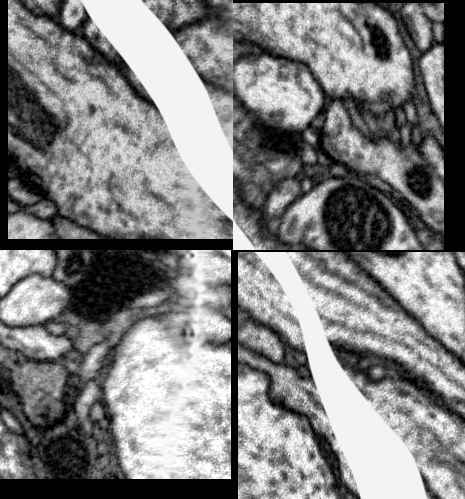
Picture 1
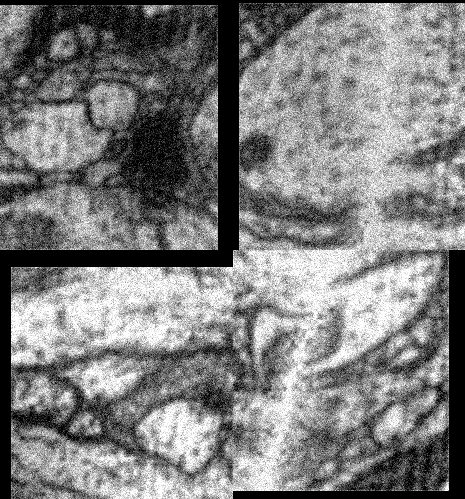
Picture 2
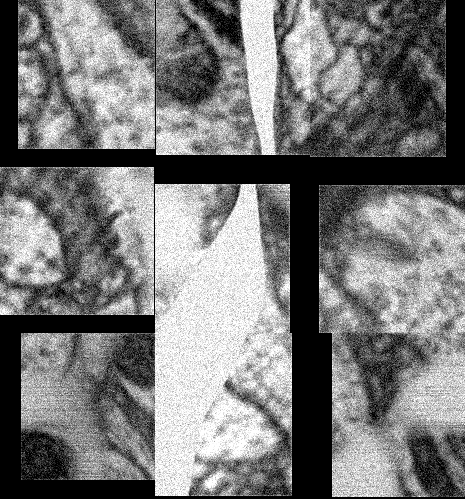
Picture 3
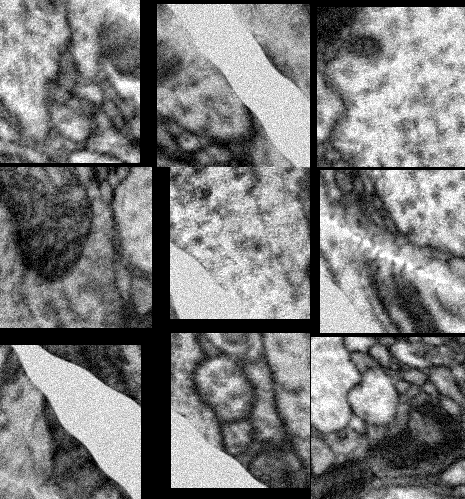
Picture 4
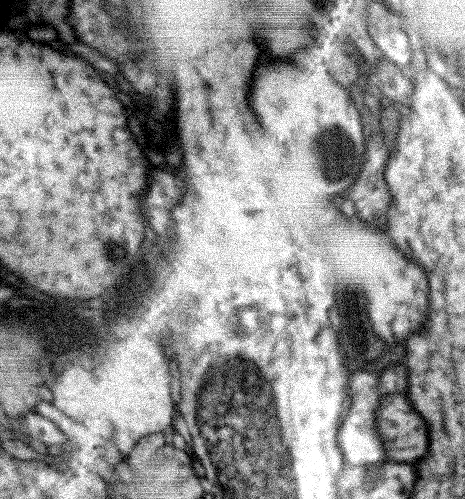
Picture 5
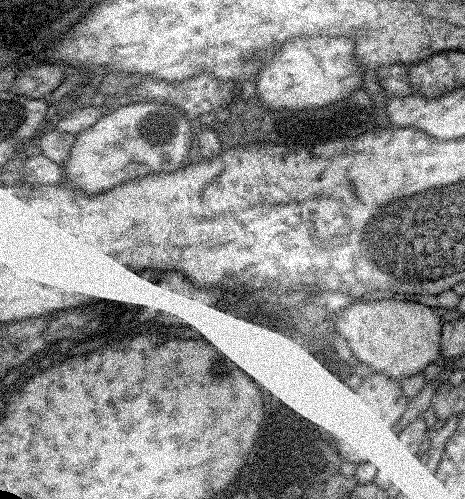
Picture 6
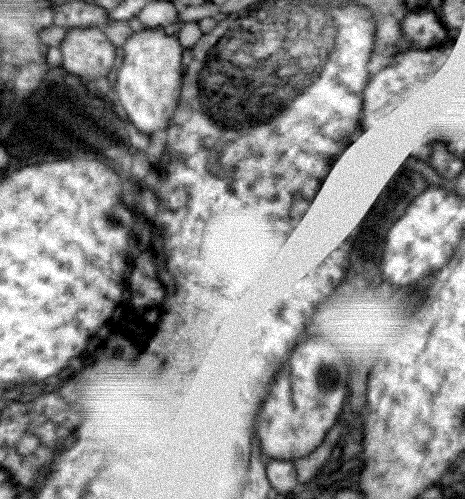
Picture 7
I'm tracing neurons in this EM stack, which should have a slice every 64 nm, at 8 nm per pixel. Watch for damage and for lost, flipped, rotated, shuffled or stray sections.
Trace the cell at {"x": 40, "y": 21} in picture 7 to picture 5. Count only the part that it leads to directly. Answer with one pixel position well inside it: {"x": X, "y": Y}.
{"x": 13, "y": 403}

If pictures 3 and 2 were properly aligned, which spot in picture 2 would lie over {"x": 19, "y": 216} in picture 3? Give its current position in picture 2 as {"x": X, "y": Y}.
{"x": 155, "y": 424}

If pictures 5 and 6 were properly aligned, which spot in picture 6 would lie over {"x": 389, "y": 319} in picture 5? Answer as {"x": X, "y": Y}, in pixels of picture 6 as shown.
{"x": 329, "y": 81}

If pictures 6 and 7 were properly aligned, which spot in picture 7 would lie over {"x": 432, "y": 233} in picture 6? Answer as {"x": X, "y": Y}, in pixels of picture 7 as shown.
{"x": 262, "y": 65}

